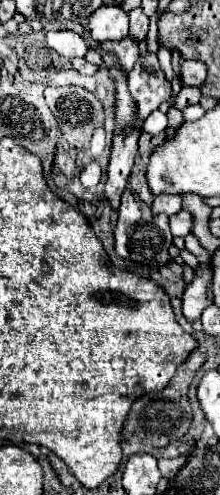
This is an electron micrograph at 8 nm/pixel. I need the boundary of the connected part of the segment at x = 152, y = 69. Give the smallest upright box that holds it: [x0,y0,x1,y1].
[127,52,171,120]

